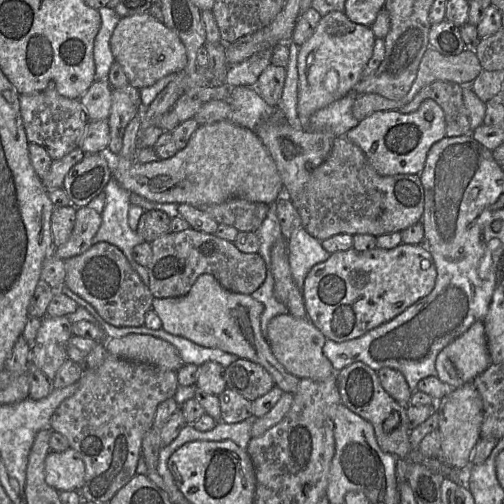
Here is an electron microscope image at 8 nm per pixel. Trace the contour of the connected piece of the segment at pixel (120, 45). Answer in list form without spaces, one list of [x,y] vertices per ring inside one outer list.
[[[149,12],[120,18],[111,35],[110,48],[114,61],[123,68],[128,84],[138,89],[151,86],[168,74],[181,72],[187,63],[187,52],[179,36]]]

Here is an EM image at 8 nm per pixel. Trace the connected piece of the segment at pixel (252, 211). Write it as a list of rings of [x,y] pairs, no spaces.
[[[233,198],[199,209],[209,214],[219,224],[232,226],[239,232],[256,232],[266,218],[269,206],[261,202]]]

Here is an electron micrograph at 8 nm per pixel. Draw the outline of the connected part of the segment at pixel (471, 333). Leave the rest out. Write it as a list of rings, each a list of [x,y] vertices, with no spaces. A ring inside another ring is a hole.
[[[476,321],[462,336],[446,346],[437,356],[437,377],[449,386],[448,391],[473,381],[491,364],[487,337],[483,321]]]

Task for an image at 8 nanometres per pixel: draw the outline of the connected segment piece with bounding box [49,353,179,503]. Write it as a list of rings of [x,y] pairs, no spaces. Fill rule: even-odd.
[[[108,353],[100,366],[83,370],[78,380],[78,389],[60,403],[49,424],[52,431],[67,438],[69,446],[80,454],[84,462],[84,484],[79,491],[82,501],[108,503],[136,475],[142,440],[153,425],[157,406],[164,400],[173,398],[178,386],[177,371],[125,360]]]

